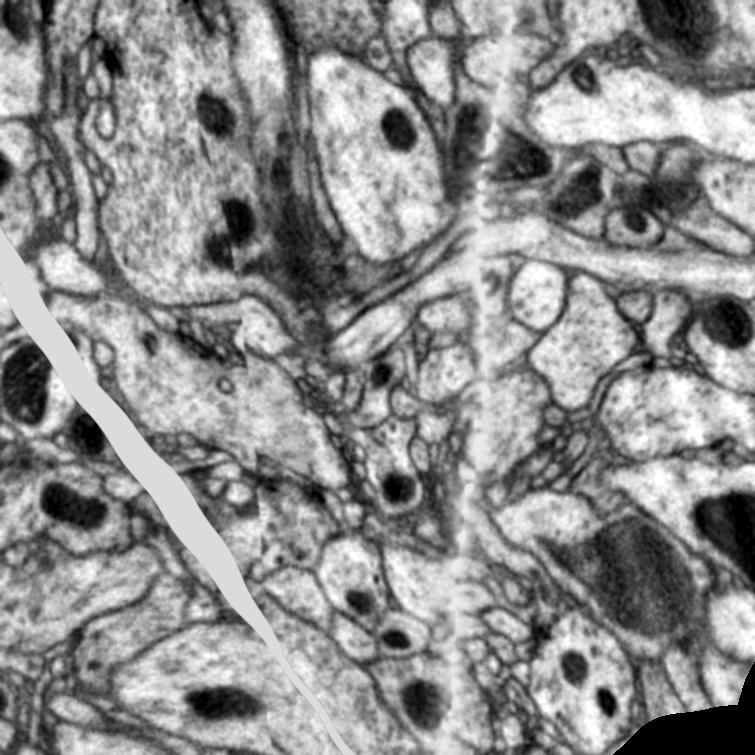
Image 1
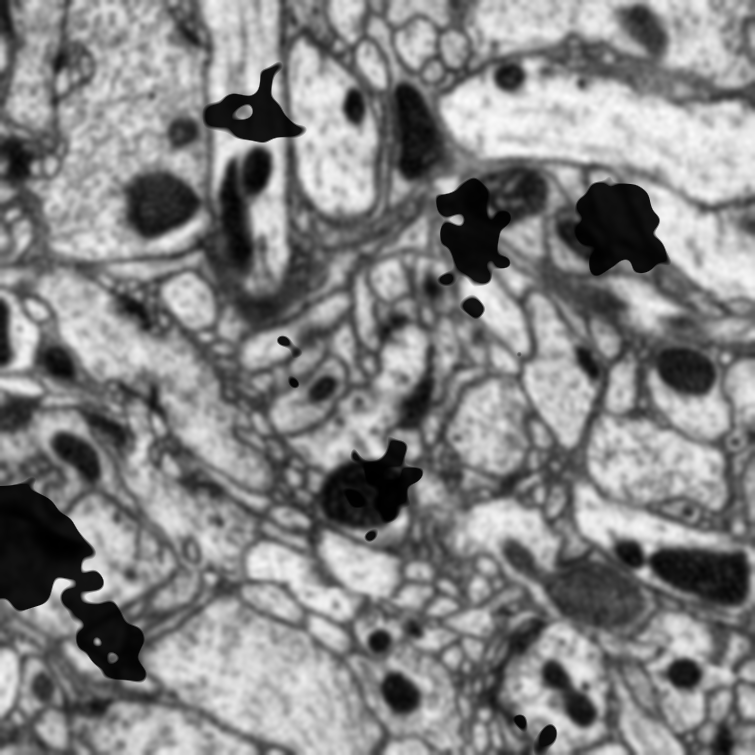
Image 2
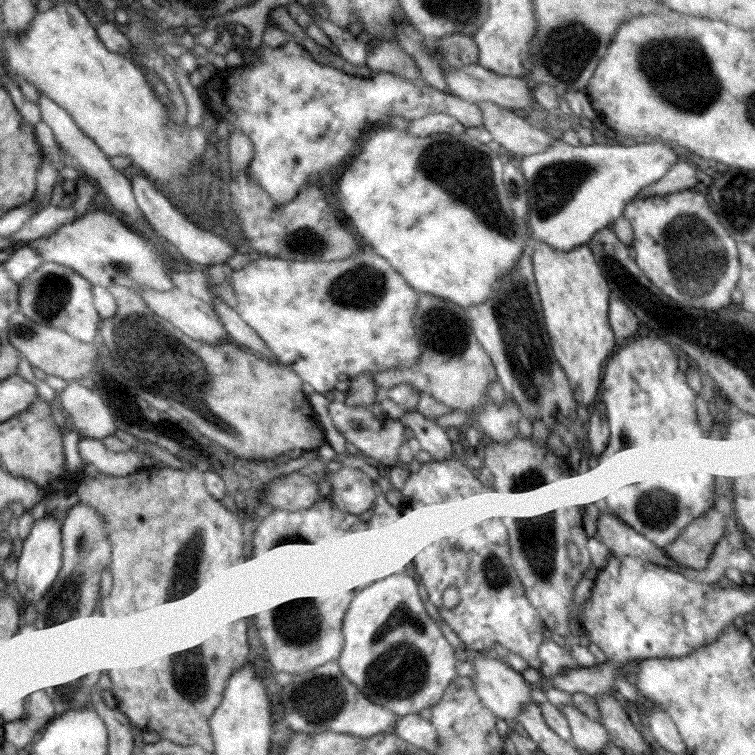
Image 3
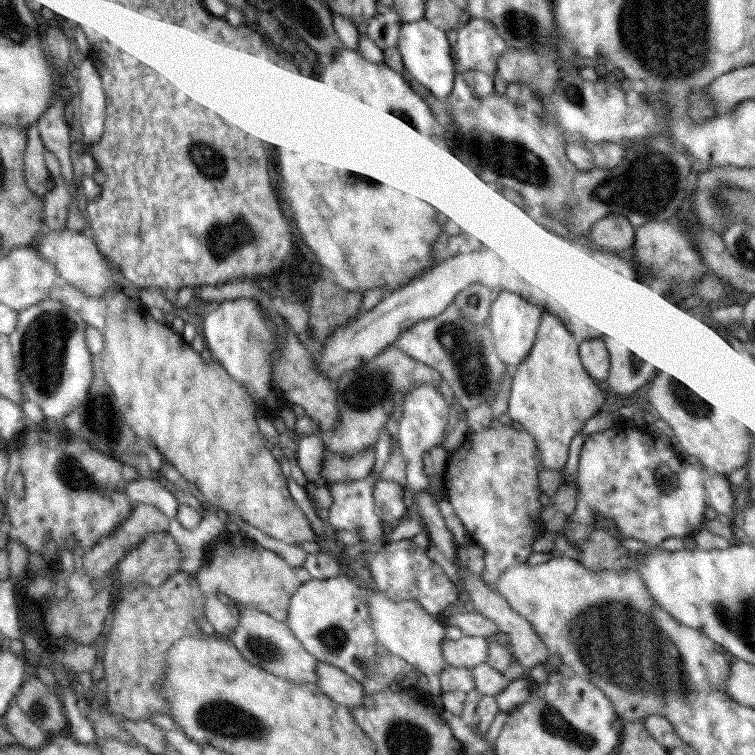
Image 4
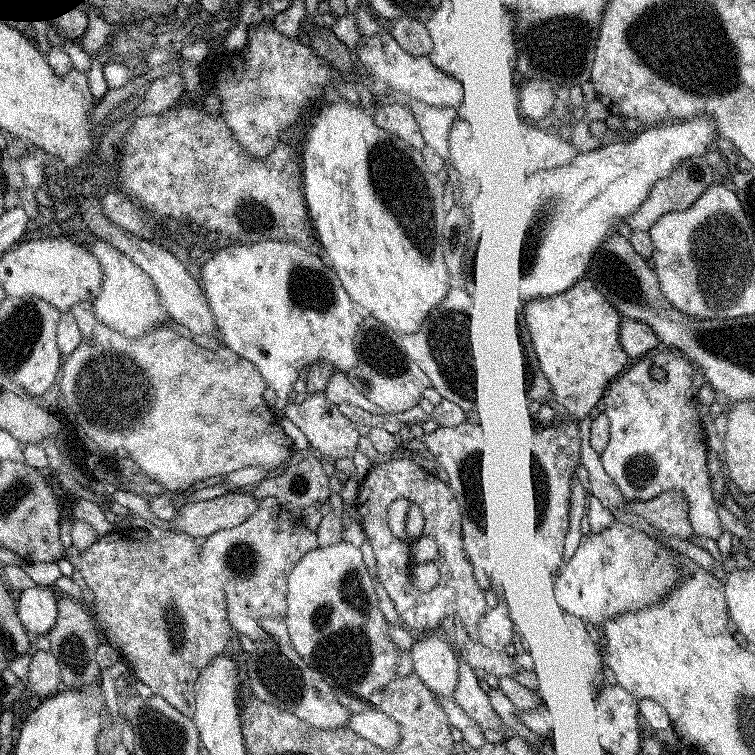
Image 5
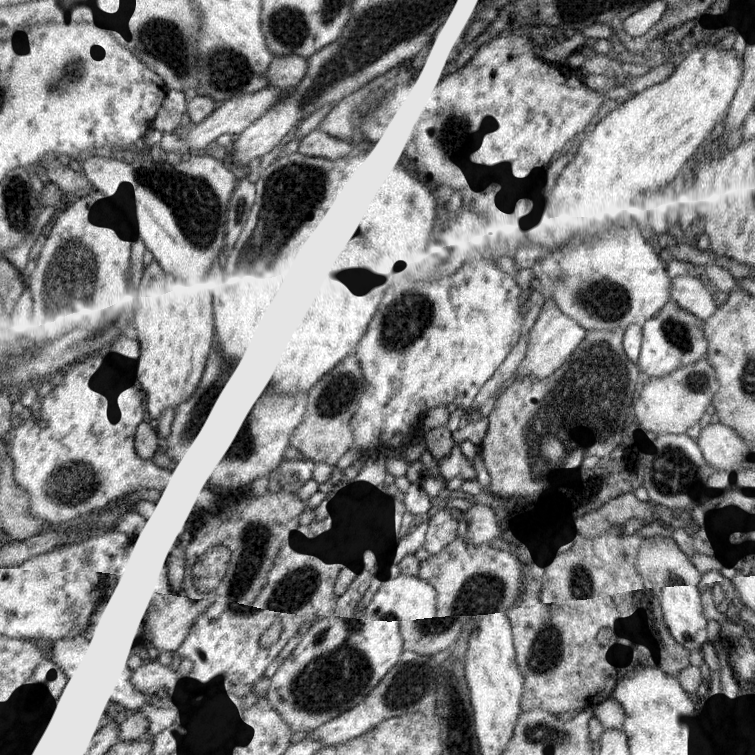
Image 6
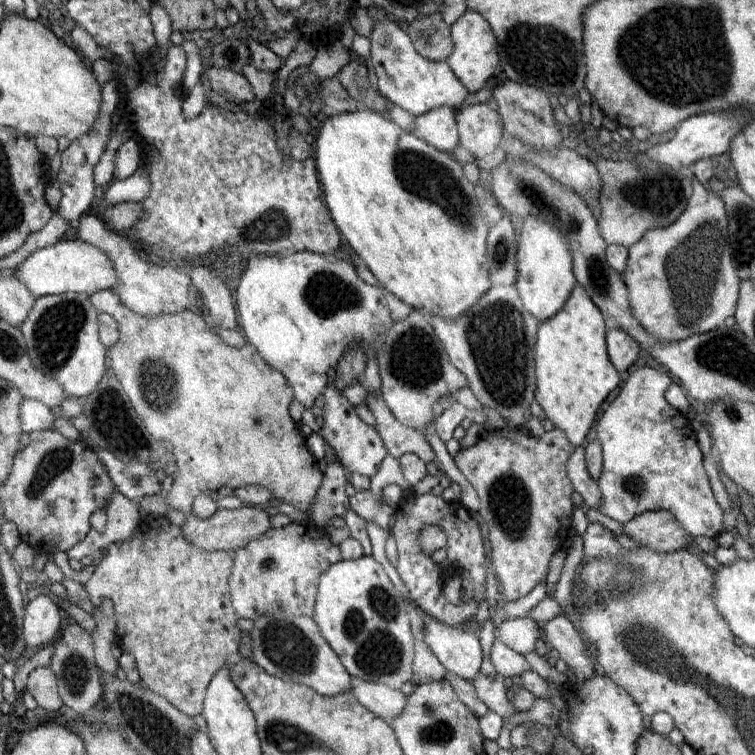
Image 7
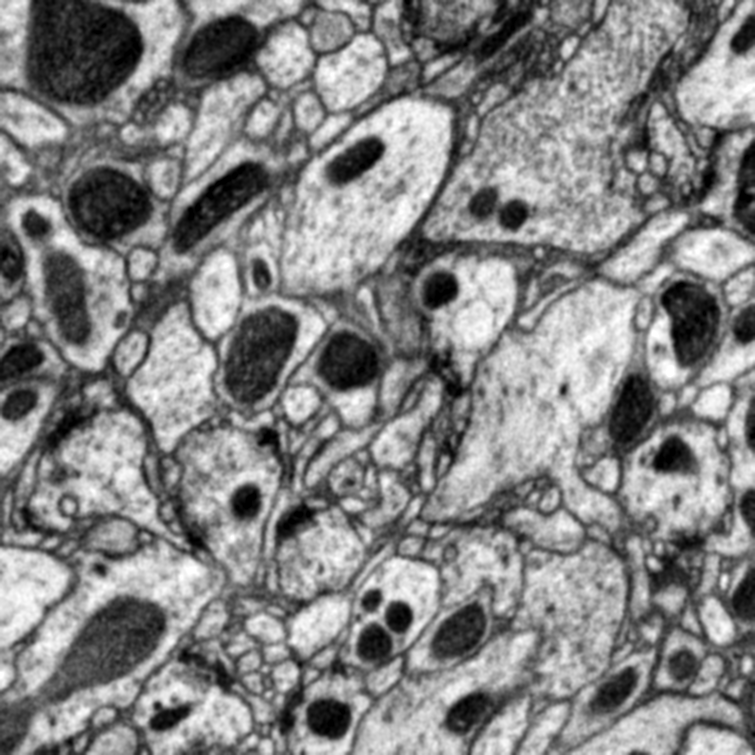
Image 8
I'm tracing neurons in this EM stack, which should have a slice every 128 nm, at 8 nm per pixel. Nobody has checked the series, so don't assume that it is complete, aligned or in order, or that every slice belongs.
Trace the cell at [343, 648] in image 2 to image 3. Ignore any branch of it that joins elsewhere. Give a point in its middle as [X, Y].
[414, 729]

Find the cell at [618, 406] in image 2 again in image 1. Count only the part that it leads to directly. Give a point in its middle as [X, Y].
[671, 309]

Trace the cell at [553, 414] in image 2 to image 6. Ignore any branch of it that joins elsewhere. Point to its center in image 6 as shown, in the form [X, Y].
[175, 326]

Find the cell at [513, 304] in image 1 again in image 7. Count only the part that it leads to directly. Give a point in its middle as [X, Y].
[545, 280]

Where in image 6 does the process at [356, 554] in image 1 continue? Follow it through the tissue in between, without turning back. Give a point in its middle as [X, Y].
[341, 657]

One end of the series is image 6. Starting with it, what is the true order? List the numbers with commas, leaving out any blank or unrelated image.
6, 3, 5, 7, 8, 4, 1, 2

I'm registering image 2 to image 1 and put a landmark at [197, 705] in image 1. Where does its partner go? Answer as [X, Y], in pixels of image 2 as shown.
[228, 692]

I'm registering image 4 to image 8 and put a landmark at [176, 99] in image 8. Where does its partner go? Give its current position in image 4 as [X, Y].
[585, 86]

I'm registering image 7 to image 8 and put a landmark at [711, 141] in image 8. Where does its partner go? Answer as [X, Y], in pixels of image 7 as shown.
[41, 144]

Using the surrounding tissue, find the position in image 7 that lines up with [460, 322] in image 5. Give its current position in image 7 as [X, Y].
[514, 323]

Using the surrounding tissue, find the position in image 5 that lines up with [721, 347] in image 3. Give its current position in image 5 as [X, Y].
[750, 359]

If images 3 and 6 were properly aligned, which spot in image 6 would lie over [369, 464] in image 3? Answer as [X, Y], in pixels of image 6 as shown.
[434, 495]

